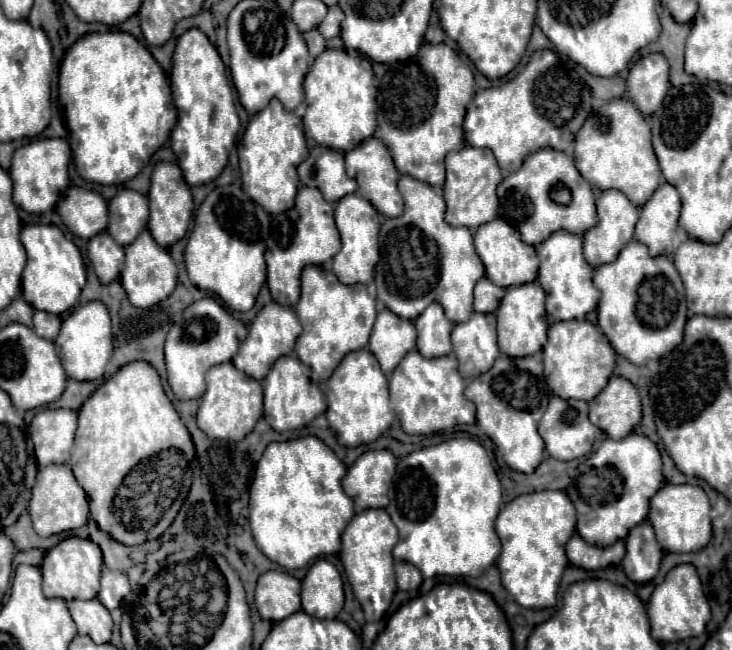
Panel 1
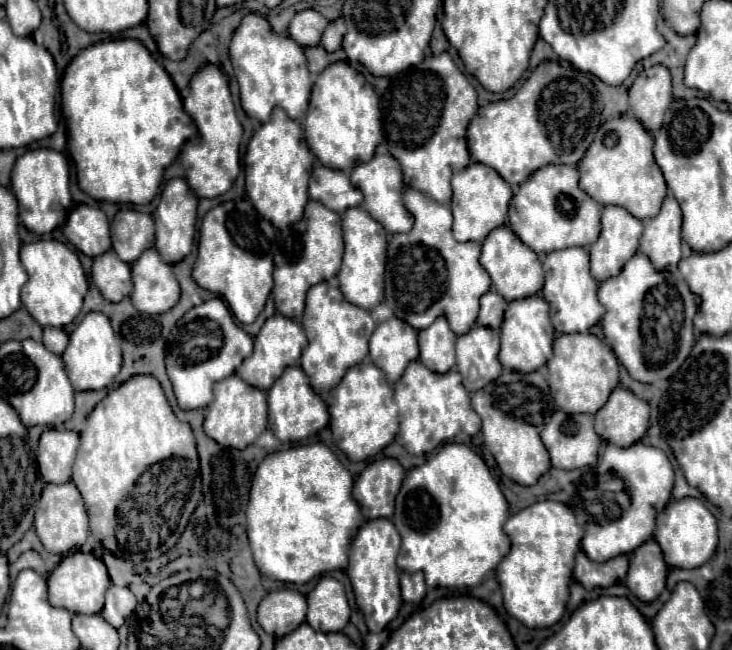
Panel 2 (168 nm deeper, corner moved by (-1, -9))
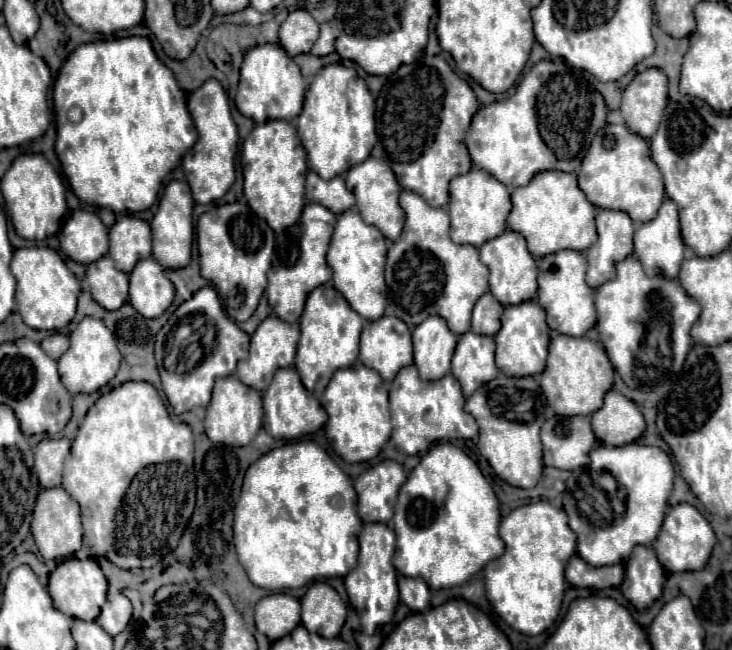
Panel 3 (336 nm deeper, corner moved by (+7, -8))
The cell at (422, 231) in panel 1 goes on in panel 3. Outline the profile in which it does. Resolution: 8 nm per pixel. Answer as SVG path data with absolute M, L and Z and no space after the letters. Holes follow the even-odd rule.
M403 190L399 198L407 214L401 238L389 248L385 280L389 308L409 326L421 324L425 316L445 316L449 328L465 334L471 328L473 304L489 290L489 270L479 260L479 250L453 244L449 238L449 214L443 208L431 208L415 192Z

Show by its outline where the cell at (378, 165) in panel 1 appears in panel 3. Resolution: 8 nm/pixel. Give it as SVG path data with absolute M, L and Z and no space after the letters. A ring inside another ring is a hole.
M369 156L365 162L353 166L345 174L345 182L347 182L347 188L357 198L357 210L359 210L361 218L367 224L373 224L375 228L385 232L385 238L395 242L401 236L401 230L403 230L403 224L405 224L405 212L399 206L401 186L397 184L397 178L393 176L393 170L389 168L389 162L383 160L383 158Z

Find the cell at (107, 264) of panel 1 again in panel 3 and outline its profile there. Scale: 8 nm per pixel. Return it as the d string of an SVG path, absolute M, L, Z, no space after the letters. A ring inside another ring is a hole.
M103 256L101 260L87 266L87 282L89 282L89 292L93 300L105 310L117 310L129 300L129 276L117 270L109 256Z

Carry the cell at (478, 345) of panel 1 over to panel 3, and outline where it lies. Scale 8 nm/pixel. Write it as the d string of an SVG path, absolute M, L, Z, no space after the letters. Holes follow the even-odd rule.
M465 332L451 360L451 372L459 380L463 394L471 396L481 384L497 378L493 360L493 338L475 332Z

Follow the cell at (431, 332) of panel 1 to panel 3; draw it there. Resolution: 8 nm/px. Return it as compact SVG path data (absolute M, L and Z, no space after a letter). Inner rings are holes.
M429 316L413 328L415 366L421 380L439 380L449 374L457 340L441 316Z

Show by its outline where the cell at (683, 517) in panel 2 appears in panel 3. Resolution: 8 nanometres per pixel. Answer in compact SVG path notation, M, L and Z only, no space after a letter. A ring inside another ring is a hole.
M677 504L673 506L663 522L663 528L653 542L653 548L657 552L657 558L661 560L665 570L671 572L685 572L685 570L703 570L711 550L715 546L715 534L709 526L709 522L701 516L701 512L691 504Z

